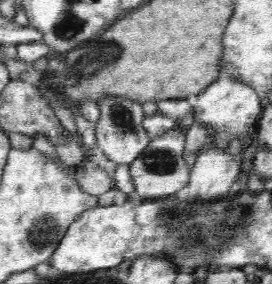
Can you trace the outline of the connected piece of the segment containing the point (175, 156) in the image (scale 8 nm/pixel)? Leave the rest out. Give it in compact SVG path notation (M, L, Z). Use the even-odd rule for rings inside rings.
M193 112L184 116L177 128L173 128L169 134L163 134L151 140L149 147L128 165L135 185L135 194L142 199L159 199L164 196L175 195L189 182L189 165L183 159L183 152L186 142L187 129L195 124L195 115Z

